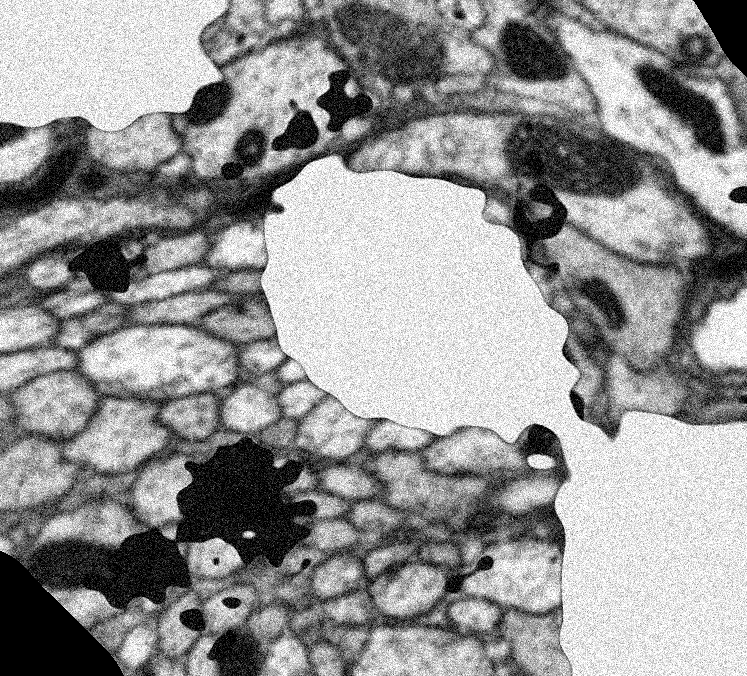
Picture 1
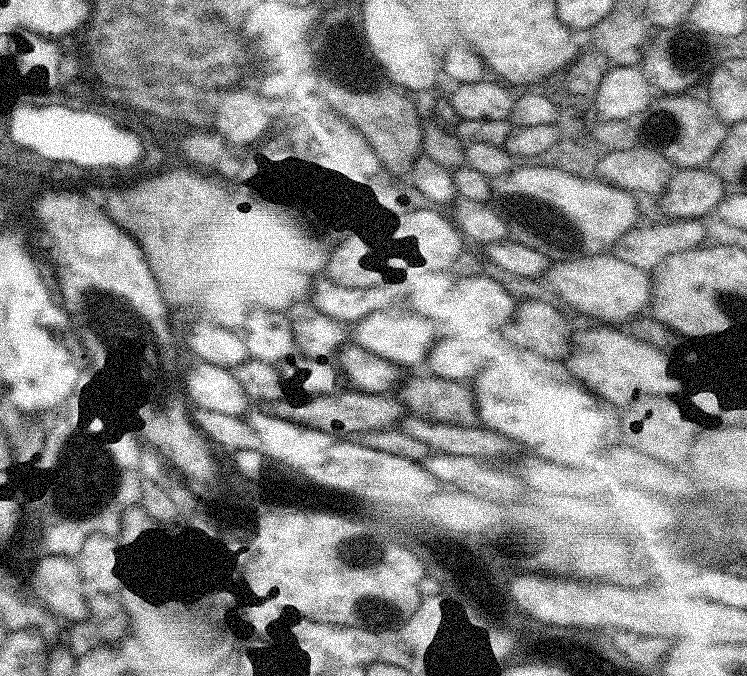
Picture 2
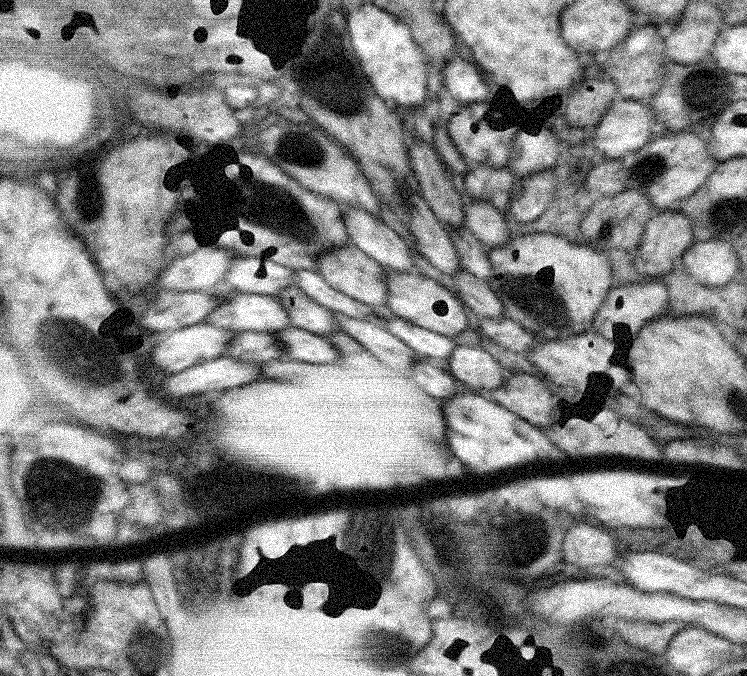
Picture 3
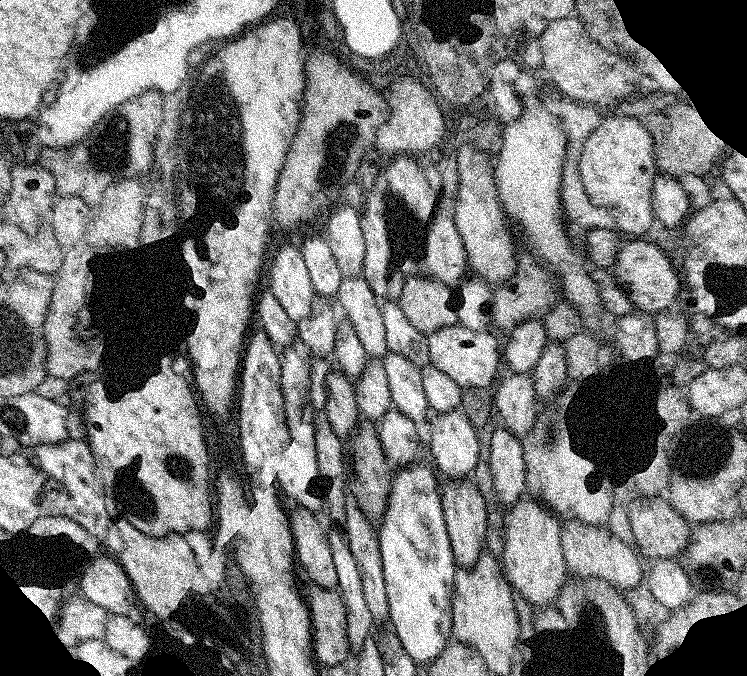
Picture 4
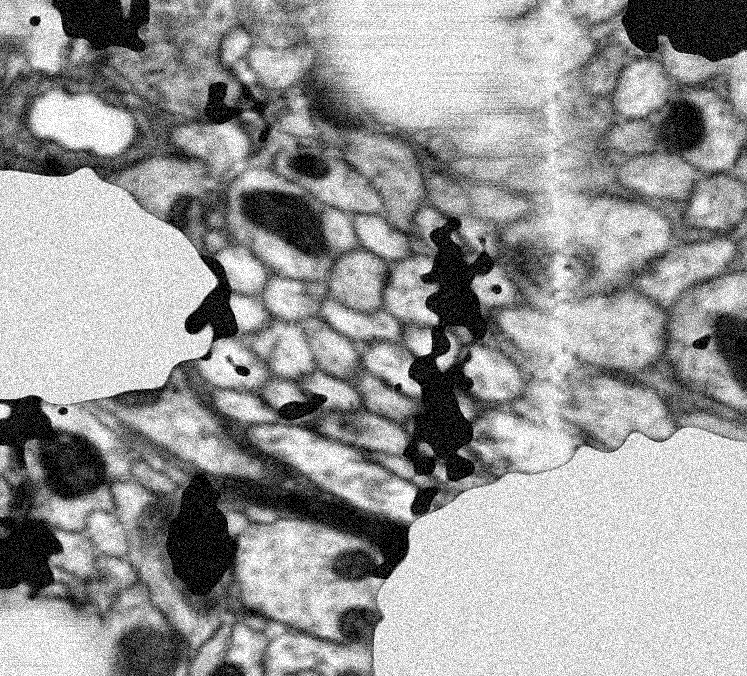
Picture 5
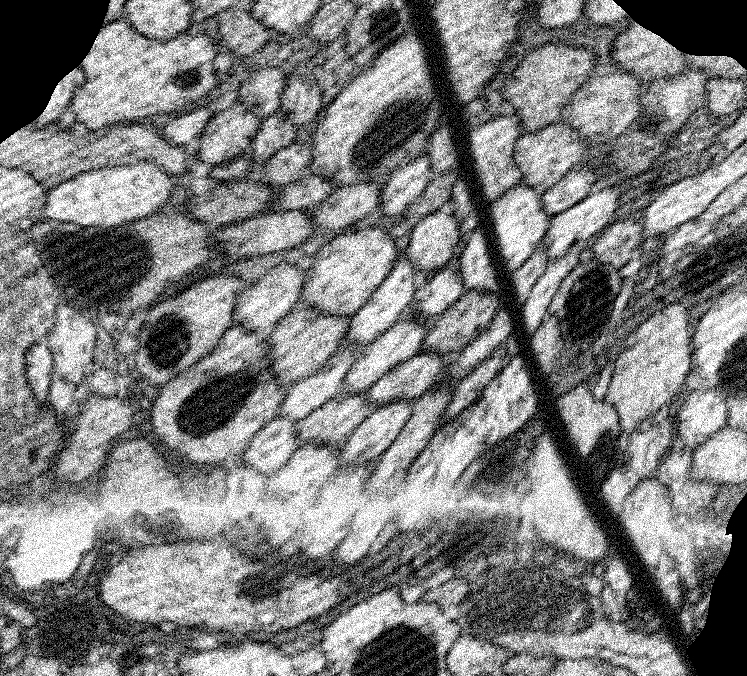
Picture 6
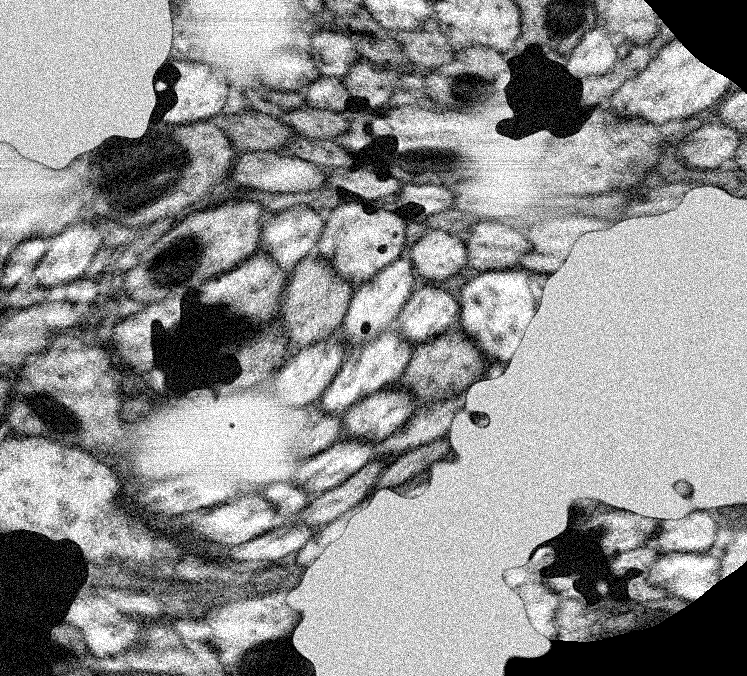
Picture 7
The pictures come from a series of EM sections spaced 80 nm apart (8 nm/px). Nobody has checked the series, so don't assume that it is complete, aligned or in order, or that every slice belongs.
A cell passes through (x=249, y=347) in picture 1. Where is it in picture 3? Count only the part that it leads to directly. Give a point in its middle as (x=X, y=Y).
(x=436, y=383)

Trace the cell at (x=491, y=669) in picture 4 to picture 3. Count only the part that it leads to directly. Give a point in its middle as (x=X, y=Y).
(x=599, y=440)

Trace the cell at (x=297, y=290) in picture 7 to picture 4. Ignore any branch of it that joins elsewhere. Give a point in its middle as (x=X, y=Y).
(x=428, y=306)

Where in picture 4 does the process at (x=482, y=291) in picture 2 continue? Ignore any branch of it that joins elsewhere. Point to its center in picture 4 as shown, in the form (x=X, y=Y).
(x=455, y=445)

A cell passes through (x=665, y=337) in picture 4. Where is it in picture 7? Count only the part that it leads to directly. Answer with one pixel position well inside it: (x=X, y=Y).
(x=332, y=52)

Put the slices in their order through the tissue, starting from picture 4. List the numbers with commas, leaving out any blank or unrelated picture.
4, 1, 5, 2, 3, 6, 7

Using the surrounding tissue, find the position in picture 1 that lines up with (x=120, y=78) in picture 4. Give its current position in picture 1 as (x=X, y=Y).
(x=607, y=80)

